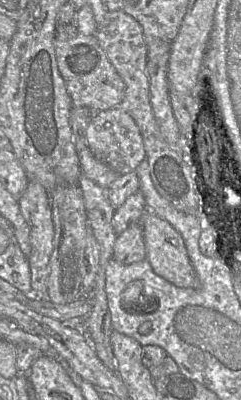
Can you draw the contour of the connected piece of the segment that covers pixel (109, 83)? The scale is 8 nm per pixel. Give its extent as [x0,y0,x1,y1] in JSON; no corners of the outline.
[55,25,125,112]

